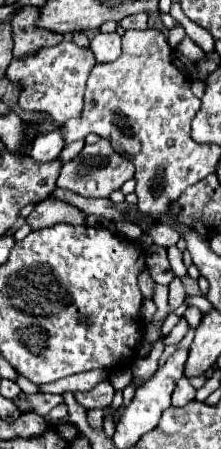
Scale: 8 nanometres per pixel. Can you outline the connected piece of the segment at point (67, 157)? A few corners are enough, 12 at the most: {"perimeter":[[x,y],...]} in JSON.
{"perimeter":[[81,139],[64,147],[60,153],[62,165],[74,159],[83,149]]}

